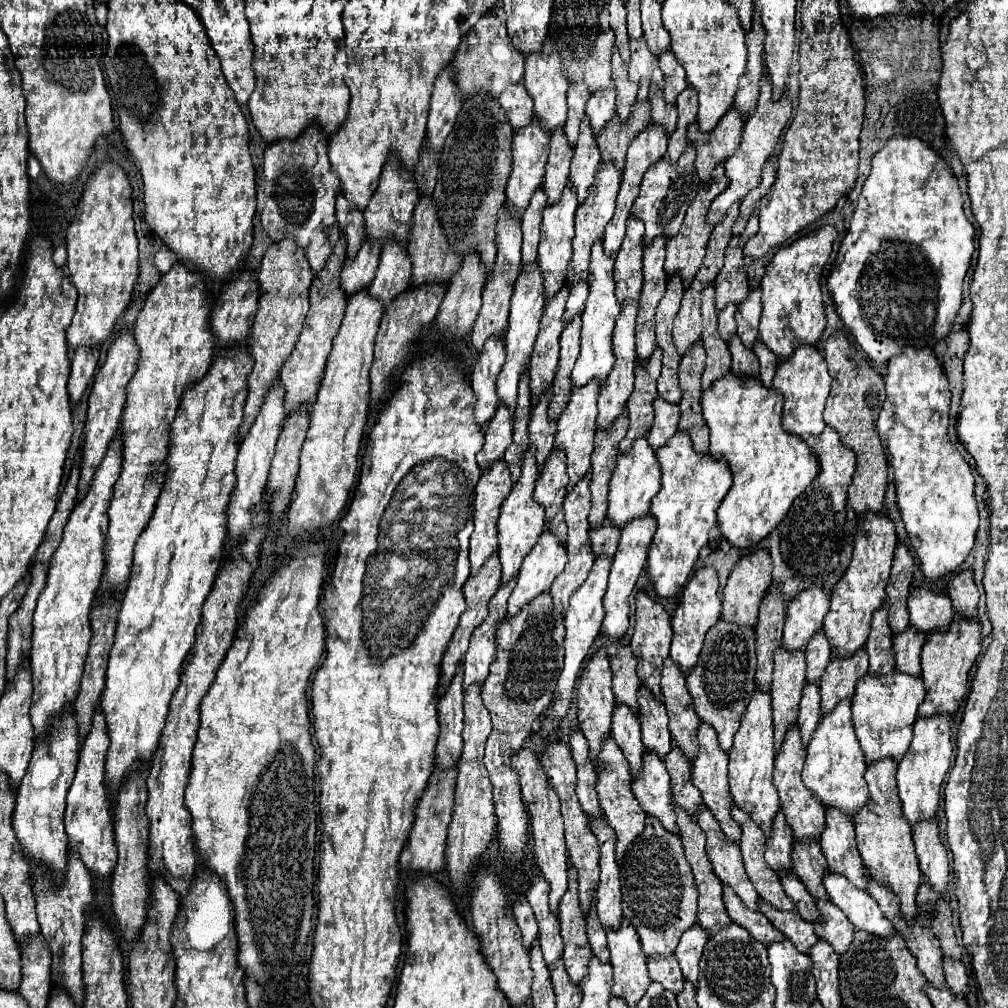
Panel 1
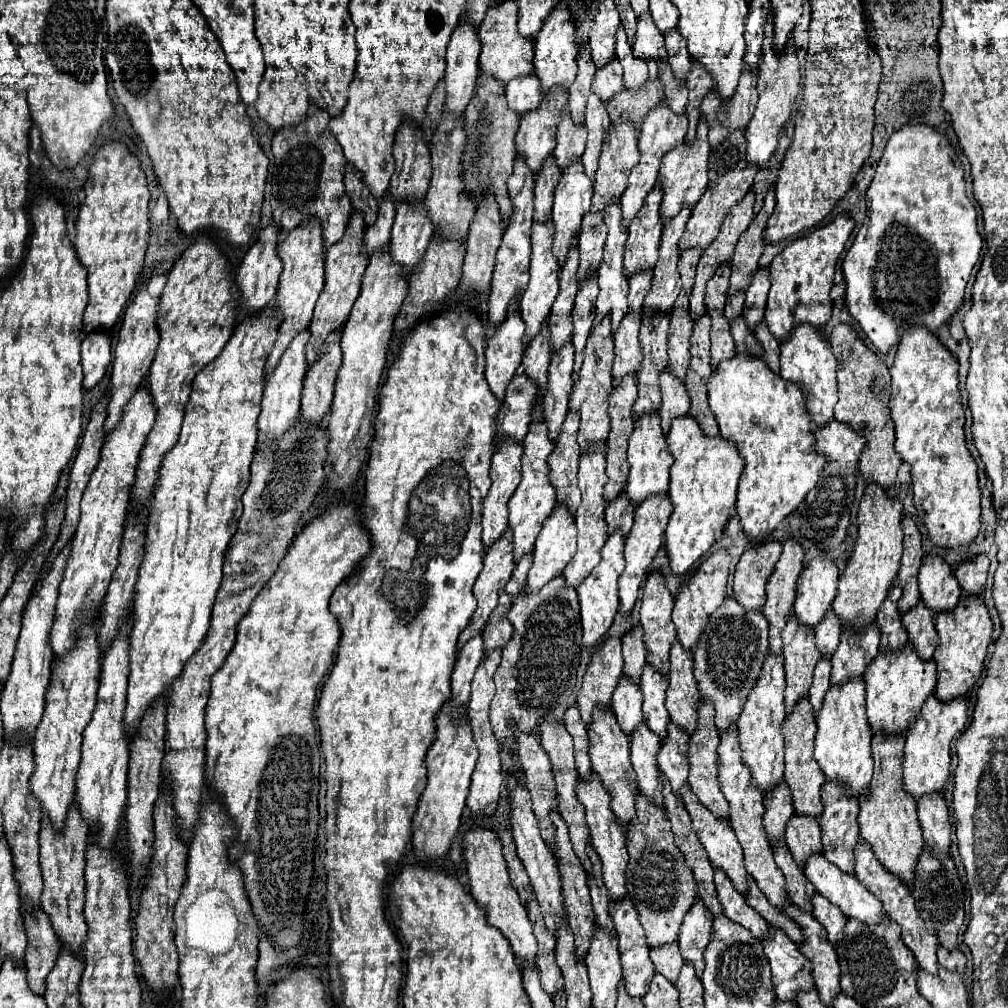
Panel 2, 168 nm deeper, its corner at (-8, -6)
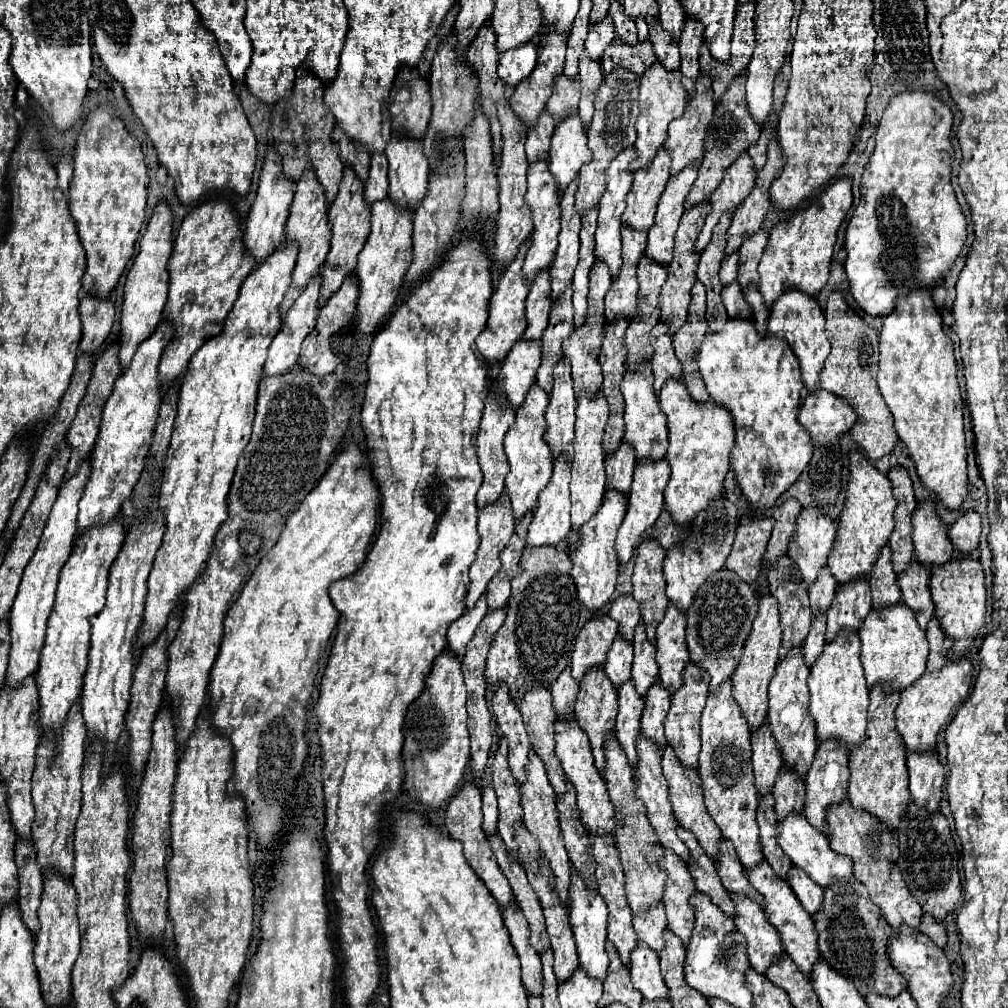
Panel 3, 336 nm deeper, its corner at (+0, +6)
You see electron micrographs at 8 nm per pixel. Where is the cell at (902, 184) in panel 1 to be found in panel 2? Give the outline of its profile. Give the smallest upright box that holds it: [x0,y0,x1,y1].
[843,124,983,354]

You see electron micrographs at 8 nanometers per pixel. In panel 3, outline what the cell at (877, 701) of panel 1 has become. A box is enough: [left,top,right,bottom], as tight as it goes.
[859,604,929,694]

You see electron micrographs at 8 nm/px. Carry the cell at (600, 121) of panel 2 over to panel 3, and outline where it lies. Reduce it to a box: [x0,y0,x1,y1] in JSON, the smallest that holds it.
[579,52,603,128]

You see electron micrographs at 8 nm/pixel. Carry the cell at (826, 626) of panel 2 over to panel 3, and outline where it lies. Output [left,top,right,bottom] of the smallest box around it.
[809,568,837,616]

